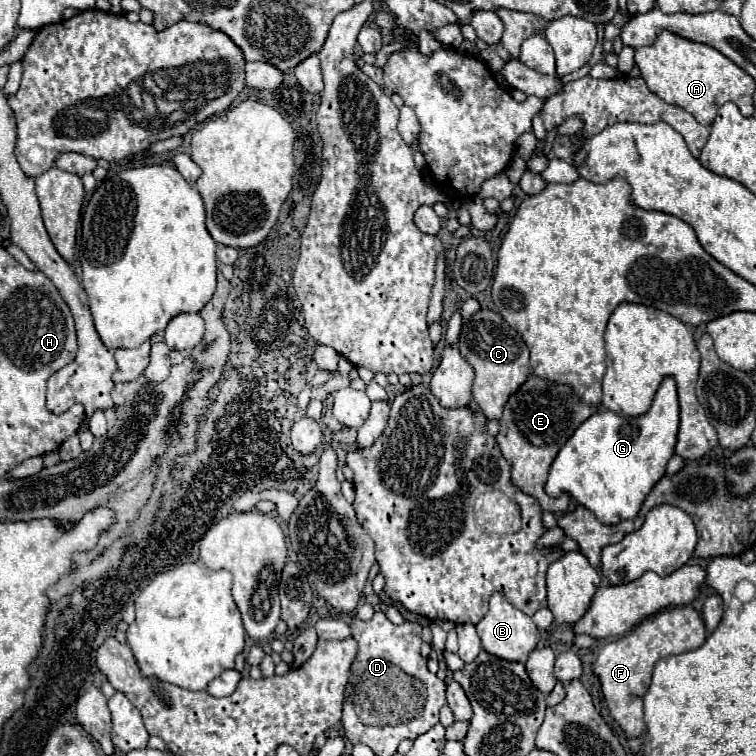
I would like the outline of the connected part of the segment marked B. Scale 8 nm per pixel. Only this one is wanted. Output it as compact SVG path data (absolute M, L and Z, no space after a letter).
M494 593L490 597L490 609L488 609L486 617L476 625L476 633L482 641L484 651L488 651L500 659L506 659L506 661L524 663L538 645L538 629L532 623L532 619L526 613L522 613L520 609L516 609L514 605L510 605L502 593Z

